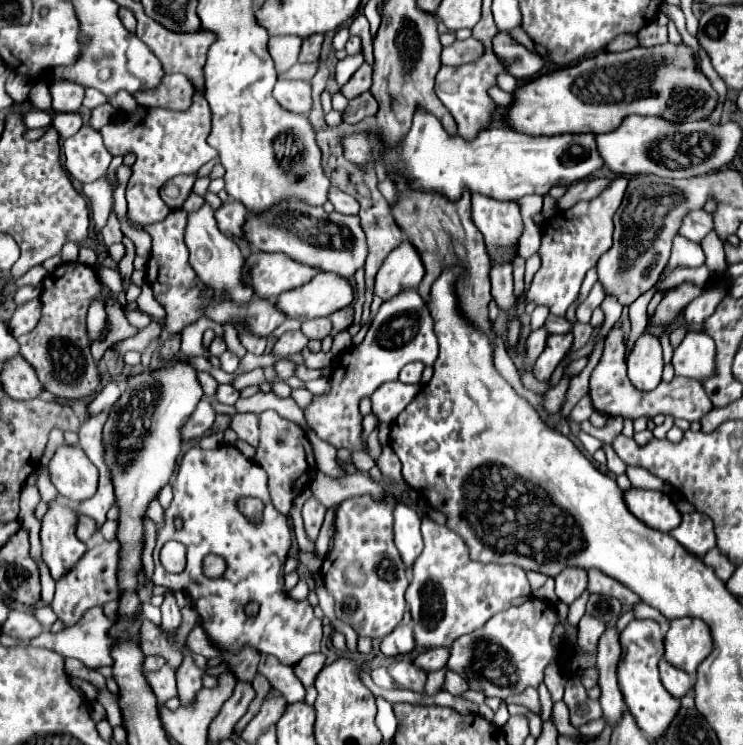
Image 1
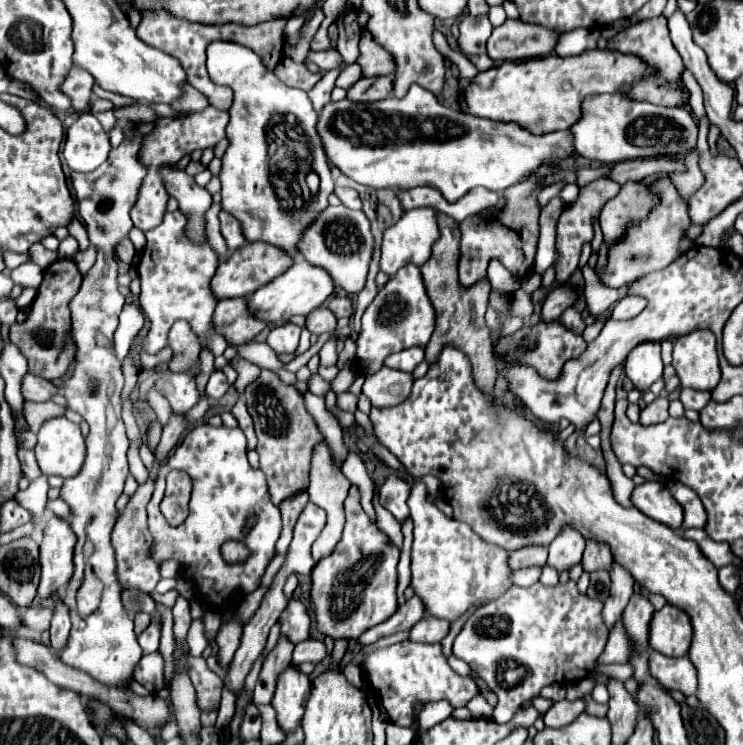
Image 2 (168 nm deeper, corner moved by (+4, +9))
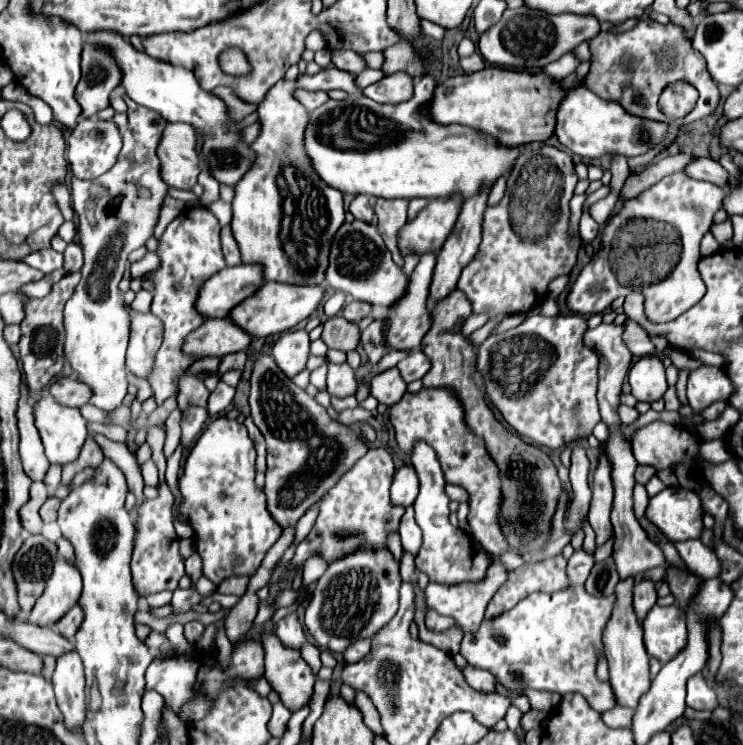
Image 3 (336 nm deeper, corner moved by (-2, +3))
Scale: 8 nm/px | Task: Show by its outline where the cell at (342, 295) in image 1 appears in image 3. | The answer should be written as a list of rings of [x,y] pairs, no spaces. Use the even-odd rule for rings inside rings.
[[[264,282],[254,296],[248,296],[244,302],[240,302],[228,318],[240,326],[244,332],[248,332],[254,338],[270,336],[270,334],[280,334],[284,330],[290,330],[304,322],[322,302],[324,290],[322,288],[310,288],[310,286],[290,286],[282,282]]]

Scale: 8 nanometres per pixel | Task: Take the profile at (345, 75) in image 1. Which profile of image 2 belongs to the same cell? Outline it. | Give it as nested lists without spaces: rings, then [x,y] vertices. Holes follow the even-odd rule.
[[[342,62],[342,66],[338,66],[338,70],[326,70],[326,72],[322,74],[320,82],[308,92],[308,96],[310,96],[310,100],[312,100],[316,112],[320,112],[322,106],[326,106],[326,102],[330,102],[330,92],[334,90],[334,82],[336,82],[336,78],[338,78],[338,74],[342,72],[344,66],[346,66],[346,64]]]

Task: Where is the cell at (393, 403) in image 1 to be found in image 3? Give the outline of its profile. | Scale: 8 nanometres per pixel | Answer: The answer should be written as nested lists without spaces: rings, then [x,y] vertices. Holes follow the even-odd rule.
[[[398,368],[384,370],[370,380],[370,394],[386,406],[394,406],[400,402],[400,398],[406,392],[406,382],[402,380]]]

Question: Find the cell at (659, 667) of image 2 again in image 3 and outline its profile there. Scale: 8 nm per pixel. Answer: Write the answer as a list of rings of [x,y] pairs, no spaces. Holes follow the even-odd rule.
[[[696,674],[688,680],[688,696],[686,696],[686,706],[694,710],[714,710],[718,706],[714,690],[706,684],[702,674]]]

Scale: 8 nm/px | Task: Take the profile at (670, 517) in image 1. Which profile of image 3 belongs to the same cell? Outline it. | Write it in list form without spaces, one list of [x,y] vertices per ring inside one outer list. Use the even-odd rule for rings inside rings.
[[[664,488],[650,498],[646,518],[670,540],[684,542],[700,538],[704,530],[700,496],[686,488]]]

